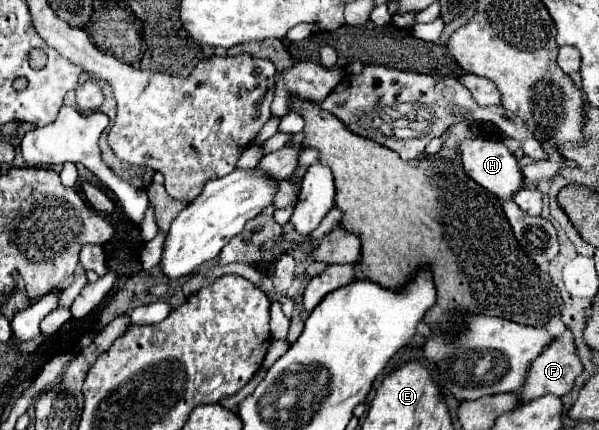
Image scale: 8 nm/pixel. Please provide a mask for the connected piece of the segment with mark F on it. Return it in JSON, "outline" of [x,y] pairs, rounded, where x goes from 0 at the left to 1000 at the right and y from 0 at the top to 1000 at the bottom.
{"outline":[[[947,763],[943,777],[930,781],[883,851],[880,870],[876,870],[876,893],[866,907],[866,935],[883,935],[893,930],[900,921],[910,916],[923,916],[923,921],[940,921],[957,902],[960,879],[973,865],[973,847],[967,842],[967,828],[957,823],[957,781],[953,767]]]}

